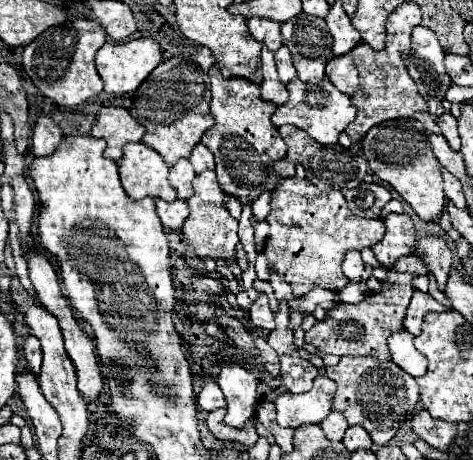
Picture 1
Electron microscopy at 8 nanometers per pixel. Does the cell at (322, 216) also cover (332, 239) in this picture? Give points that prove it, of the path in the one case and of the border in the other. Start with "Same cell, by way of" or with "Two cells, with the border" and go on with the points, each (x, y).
Same cell, by way of (326, 238)

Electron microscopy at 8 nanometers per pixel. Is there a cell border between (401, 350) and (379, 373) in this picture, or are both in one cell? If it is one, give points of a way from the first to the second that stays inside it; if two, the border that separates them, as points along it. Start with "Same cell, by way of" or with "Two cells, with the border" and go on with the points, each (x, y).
Two cells, with the border (391, 361), (394, 362), (394, 364), (397, 364), (400, 368), (402, 368), (403, 371), (408, 372), (410, 376), (413, 376), (416, 379)

